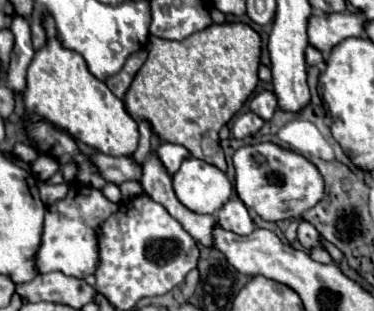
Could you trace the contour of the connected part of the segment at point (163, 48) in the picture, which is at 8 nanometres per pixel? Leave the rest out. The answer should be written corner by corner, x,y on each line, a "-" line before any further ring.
213,23
183,41
151,37
149,57
123,97
125,109
135,121
149,121
161,141
179,143
193,157
225,171
219,129
255,91
259,83
259,55
261,39
243,23

